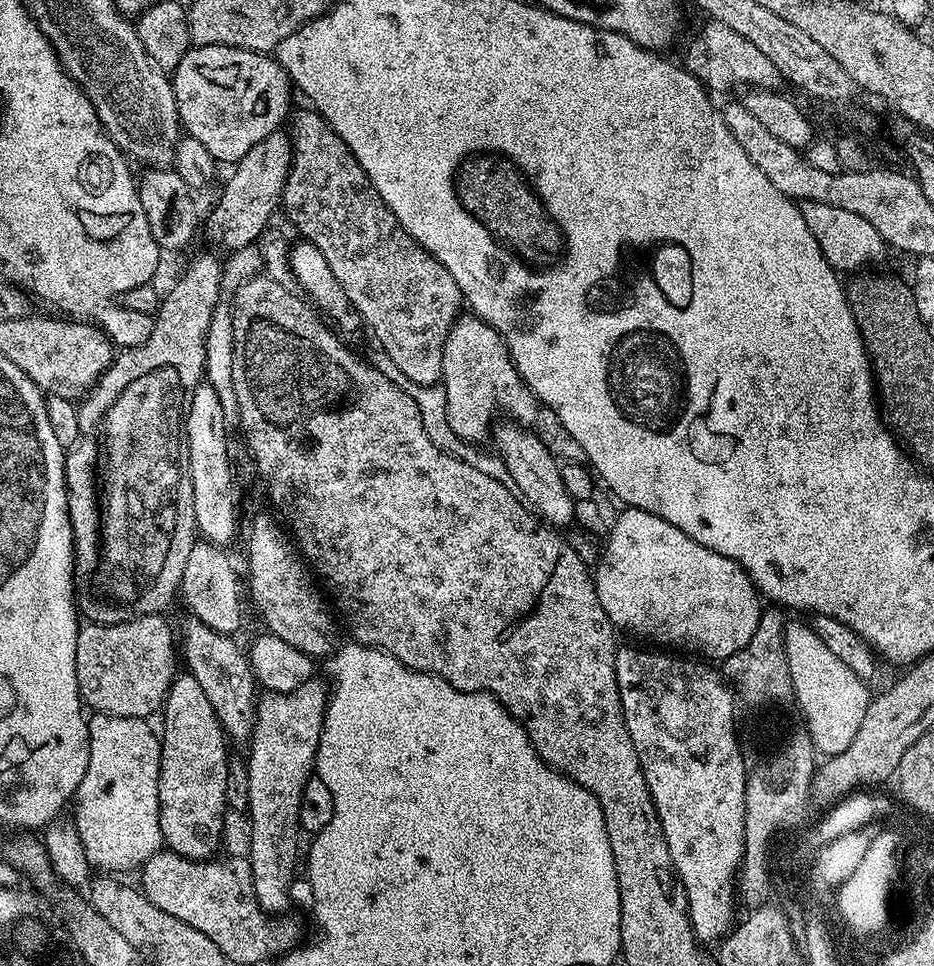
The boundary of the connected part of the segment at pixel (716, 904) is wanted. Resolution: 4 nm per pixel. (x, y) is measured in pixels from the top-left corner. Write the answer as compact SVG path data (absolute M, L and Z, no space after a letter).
M624 646L616 650L618 694L626 730L630 734L630 742L634 742L648 793L652 796L660 829L670 850L672 869L686 890L688 917L696 939L701 942L719 942L728 935L734 924L732 911L736 904L732 901L732 892L734 896L740 866L744 862L744 848L740 838L745 830L745 753L738 736L731 730L731 725L738 719L738 713L732 709L734 692L723 675L717 669L716 672L712 669L715 667L711 663L685 658L680 654L669 654L664 650L652 651L656 652Z

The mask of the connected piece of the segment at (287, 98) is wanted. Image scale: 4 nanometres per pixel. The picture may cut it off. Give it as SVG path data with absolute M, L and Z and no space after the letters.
M217 44L201 48L192 46L178 62L170 79L183 131L202 142L214 160L221 165L235 165L251 148L258 146L262 138L281 131L293 107L294 85L288 79L288 72L280 65L279 59L263 52L251 52Z

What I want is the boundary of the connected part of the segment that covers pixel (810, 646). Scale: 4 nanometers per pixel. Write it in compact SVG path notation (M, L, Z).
M789 619L784 625L784 645L786 646L786 662L790 662L790 678L796 695L795 706L803 717L808 736L817 753L835 754L841 752L846 750L846 746L850 746L850 742L854 742L854 738L862 726L862 718L866 718L870 699L869 685L861 680L850 666L842 662L842 659L838 658L826 646L826 643L822 642L822 638L807 623L804 625L800 621L803 619L792 619Z

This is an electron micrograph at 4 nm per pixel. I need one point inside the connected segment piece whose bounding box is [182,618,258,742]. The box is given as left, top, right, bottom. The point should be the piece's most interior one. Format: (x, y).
(214, 658)

